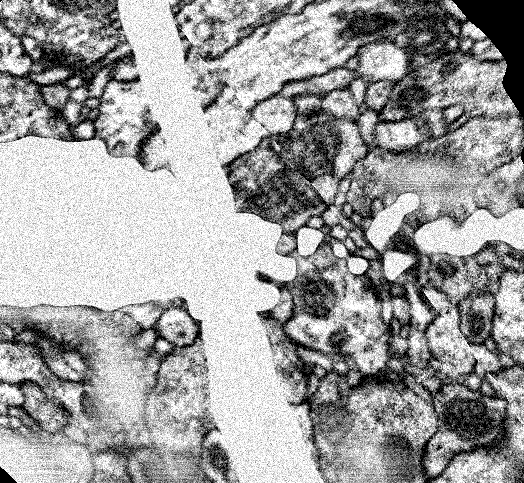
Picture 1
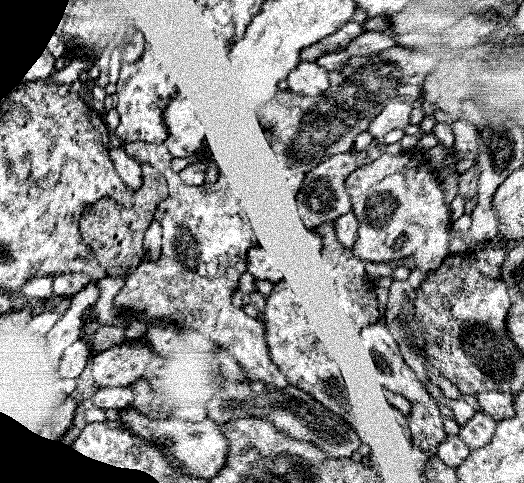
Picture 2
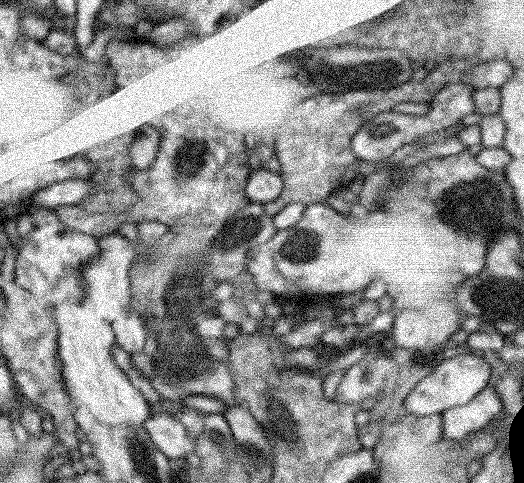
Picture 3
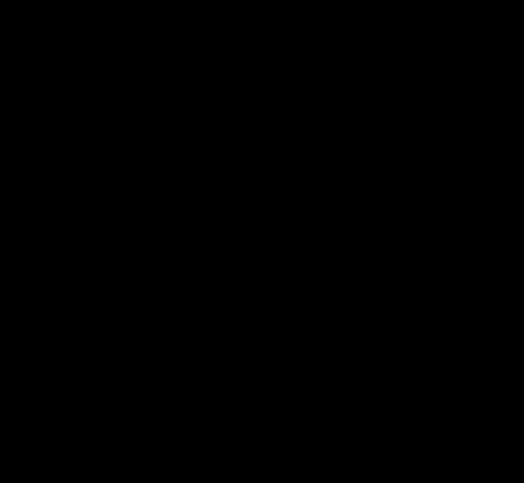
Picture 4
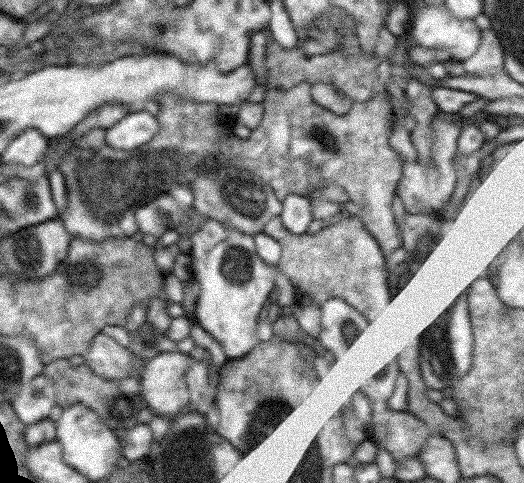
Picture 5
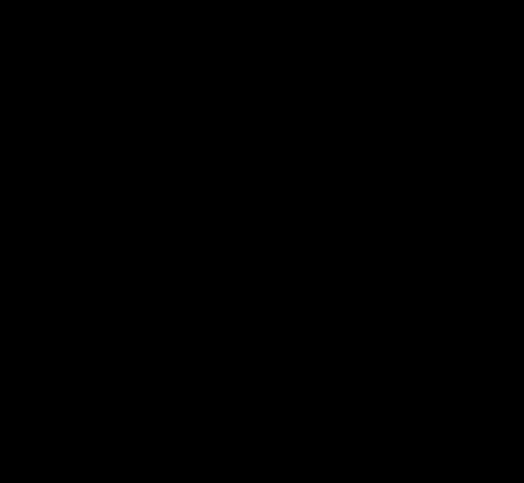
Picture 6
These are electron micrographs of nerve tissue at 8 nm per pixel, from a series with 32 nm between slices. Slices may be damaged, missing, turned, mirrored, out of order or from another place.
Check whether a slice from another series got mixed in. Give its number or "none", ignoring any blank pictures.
none

